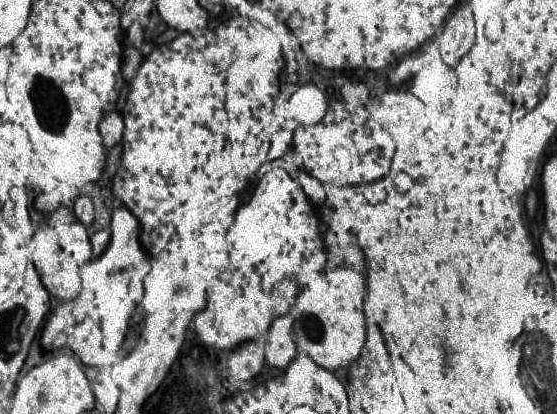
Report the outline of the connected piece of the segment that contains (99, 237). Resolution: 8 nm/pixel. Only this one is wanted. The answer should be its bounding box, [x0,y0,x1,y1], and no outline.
[90,230,110,256]

